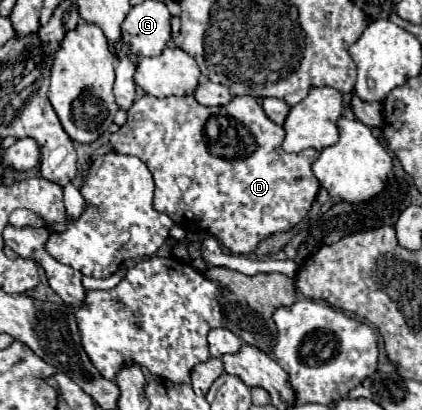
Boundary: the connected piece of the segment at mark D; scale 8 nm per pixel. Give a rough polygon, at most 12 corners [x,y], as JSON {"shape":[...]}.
{"shape":[[145,94],[109,136],[153,208],[233,254],[321,182],[259,98]]}

